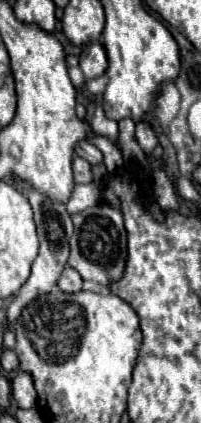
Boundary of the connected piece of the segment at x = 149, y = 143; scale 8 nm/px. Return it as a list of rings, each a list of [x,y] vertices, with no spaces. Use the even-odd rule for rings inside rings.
[[[139,122],[139,124],[137,124],[137,142],[139,142],[139,146],[143,148],[143,152],[145,152],[147,156],[153,154],[155,146],[157,146],[157,136],[155,136],[155,132],[151,130],[149,124],[145,124],[145,122]]]

